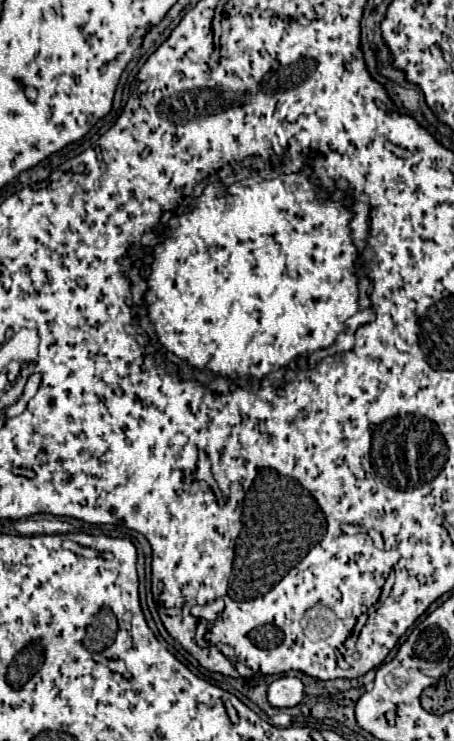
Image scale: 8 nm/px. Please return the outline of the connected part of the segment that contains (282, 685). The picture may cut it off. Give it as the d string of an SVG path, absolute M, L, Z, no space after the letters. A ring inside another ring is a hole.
M282 676L268 686L270 704L274 708L294 708L304 698L304 686L294 676Z

